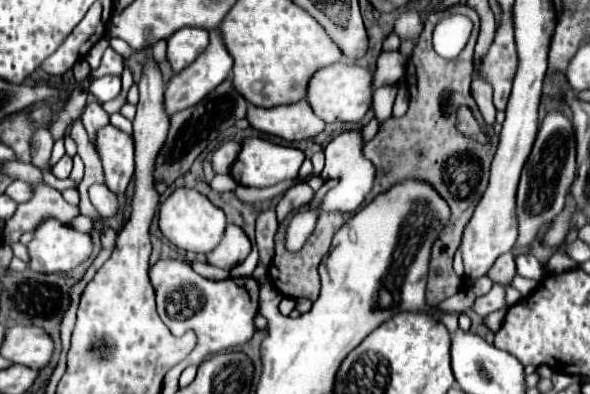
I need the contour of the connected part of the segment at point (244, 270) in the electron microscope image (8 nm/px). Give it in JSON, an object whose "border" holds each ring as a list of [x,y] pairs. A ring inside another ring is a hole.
{"border":[[[253,245],[249,257],[247,257],[241,265],[237,265],[237,267],[231,269],[231,277],[251,277],[253,269],[255,269],[255,265],[257,265],[257,259],[259,259],[259,255],[257,255],[257,245]]]}

